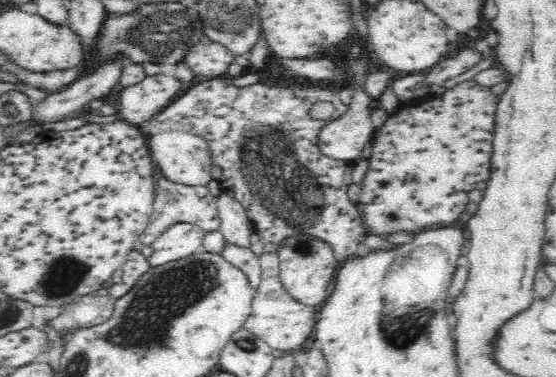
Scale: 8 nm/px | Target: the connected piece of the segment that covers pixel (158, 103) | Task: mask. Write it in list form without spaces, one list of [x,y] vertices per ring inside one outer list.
[[[171,70],[146,77],[143,81],[121,91],[119,115],[129,123],[149,121],[157,111],[162,111],[186,88]]]

